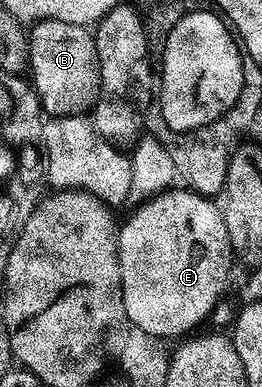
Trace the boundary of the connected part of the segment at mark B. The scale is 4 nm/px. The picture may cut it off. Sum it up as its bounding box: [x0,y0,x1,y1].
[29,20,101,117]

